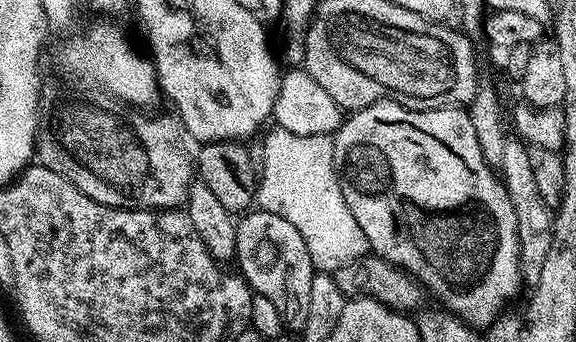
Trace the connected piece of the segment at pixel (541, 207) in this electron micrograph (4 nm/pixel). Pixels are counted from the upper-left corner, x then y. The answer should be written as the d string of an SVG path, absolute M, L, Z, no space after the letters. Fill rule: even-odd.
M509 138L505 142L505 155L501 157L501 179L509 200L513 202L513 212L517 214L517 242L519 243L519 265L524 285L534 286L541 278L541 269L545 257L549 255L549 242L553 239L552 205L541 198L541 190L537 190L537 182L533 178L533 166L529 166L529 148L518 138Z

